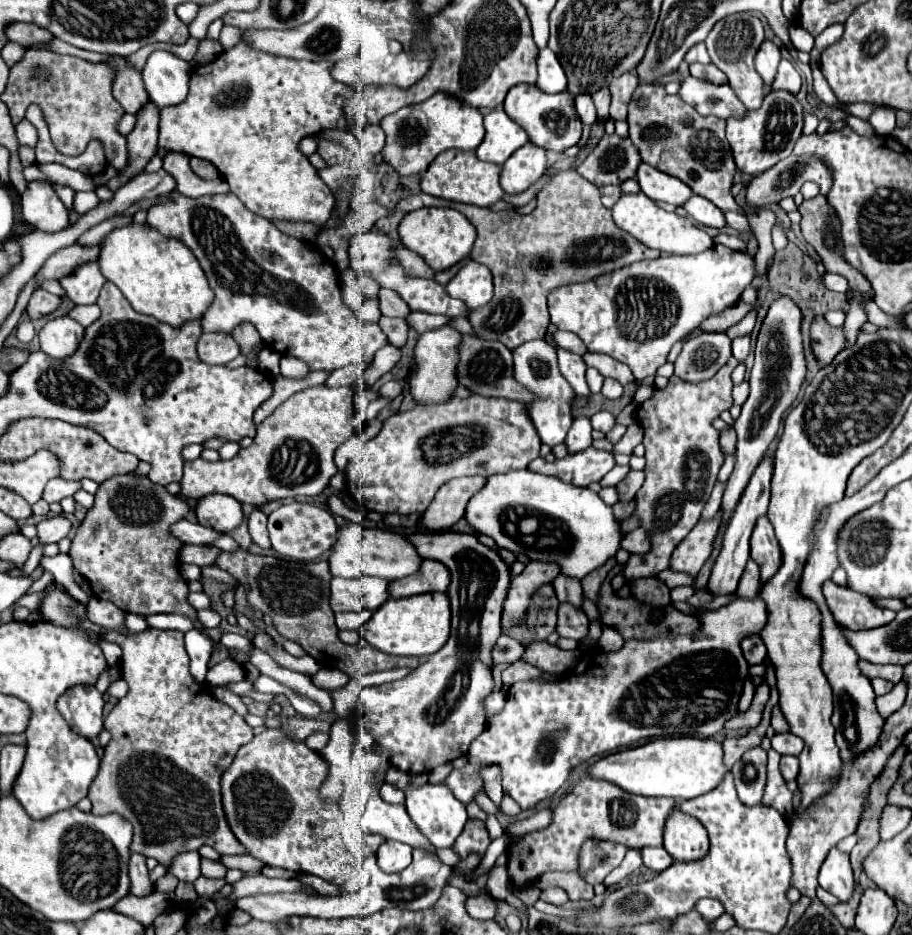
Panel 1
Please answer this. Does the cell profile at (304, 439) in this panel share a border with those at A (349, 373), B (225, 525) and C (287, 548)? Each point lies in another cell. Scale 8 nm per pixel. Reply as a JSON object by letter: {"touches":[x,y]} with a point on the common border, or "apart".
{"A":{"touches":[337,386]},"B":{"touches":[222,494]},"C":{"touches":[297,498]}}

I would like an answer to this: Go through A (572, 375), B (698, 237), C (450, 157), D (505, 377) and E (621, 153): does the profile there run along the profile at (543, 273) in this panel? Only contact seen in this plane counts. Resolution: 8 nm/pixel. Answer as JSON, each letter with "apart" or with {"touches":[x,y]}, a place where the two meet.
{"A":"apart","B":{"touches":[632,234]},"C":{"touches":[455,201]},"D":{"touches":[494,340]},"E":{"touches":[585,180]}}

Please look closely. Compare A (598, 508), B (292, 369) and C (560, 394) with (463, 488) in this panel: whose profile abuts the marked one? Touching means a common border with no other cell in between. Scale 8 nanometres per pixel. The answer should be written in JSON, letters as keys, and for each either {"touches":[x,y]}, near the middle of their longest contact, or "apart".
{"A":{"touches":[472,496]},"B":"apart","C":"apart"}

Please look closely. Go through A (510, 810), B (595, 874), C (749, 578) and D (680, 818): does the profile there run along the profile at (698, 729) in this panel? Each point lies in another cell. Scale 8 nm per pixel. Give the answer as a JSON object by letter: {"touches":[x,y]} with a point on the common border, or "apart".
{"A":{"touches":[514,800]},"B":"apart","C":{"touches":[748,597]},"D":"apart"}

